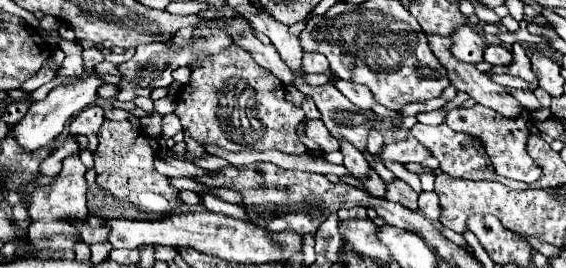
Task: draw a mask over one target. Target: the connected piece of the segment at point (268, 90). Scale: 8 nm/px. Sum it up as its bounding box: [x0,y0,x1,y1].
[177,46,323,156]

